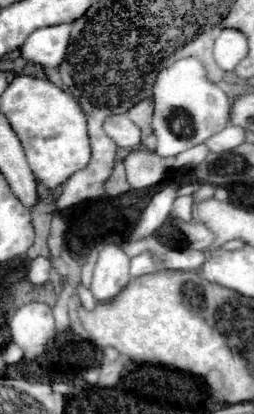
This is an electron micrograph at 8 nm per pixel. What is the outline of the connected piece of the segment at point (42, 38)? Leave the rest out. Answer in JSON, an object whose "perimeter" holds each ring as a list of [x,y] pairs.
{"perimeter":[[[72,22],[48,26],[48,28],[38,28],[22,44],[22,48],[20,48],[22,58],[26,62],[40,64],[44,68],[60,66],[60,62],[66,54],[66,48],[68,48],[70,30],[72,30]]]}

